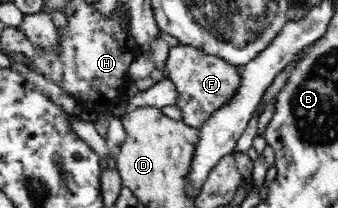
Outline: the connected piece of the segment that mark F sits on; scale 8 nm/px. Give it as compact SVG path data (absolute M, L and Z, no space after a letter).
M178 45L170 48L167 64L167 79L176 85L178 99L176 104L182 112L181 121L192 128L200 128L213 116L220 106L234 99L241 86L241 67L226 63L226 60L202 53L198 48Z

